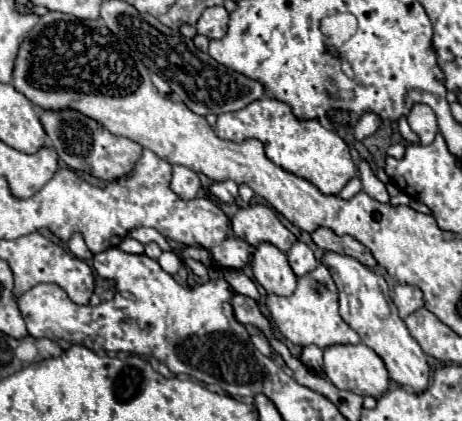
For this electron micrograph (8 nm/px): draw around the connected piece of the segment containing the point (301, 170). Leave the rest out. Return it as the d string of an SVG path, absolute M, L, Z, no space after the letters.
M262 98L238 112L226 112L218 116L216 134L232 142L242 142L250 138L260 140L266 146L266 156L276 166L308 182L314 182L314 186L322 194L338 194L356 174L356 164L350 156L350 148L336 132L324 128L318 120L298 120L286 104L274 98Z

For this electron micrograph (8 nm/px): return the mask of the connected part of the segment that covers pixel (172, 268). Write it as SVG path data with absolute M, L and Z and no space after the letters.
M166 250L160 254L158 264L160 264L168 274L176 274L178 268L182 266L182 264L180 264L180 258L178 258L174 252L166 252Z

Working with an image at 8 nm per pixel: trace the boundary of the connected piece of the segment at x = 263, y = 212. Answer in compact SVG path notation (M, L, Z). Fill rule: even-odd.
M262 204L240 208L232 218L232 230L252 246L270 242L282 252L288 252L296 242L296 236L280 222L276 212Z

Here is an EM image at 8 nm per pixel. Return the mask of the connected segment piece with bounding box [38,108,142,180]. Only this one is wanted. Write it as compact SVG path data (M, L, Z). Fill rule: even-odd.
M66 108L66 110L38 110L40 122L44 126L44 132L48 134L48 142L54 146L58 156L72 168L72 170L88 170L92 176L100 180L112 180L114 176L124 176L130 172L134 160L142 154L142 146L108 132L102 124L96 120L84 116L78 110Z

